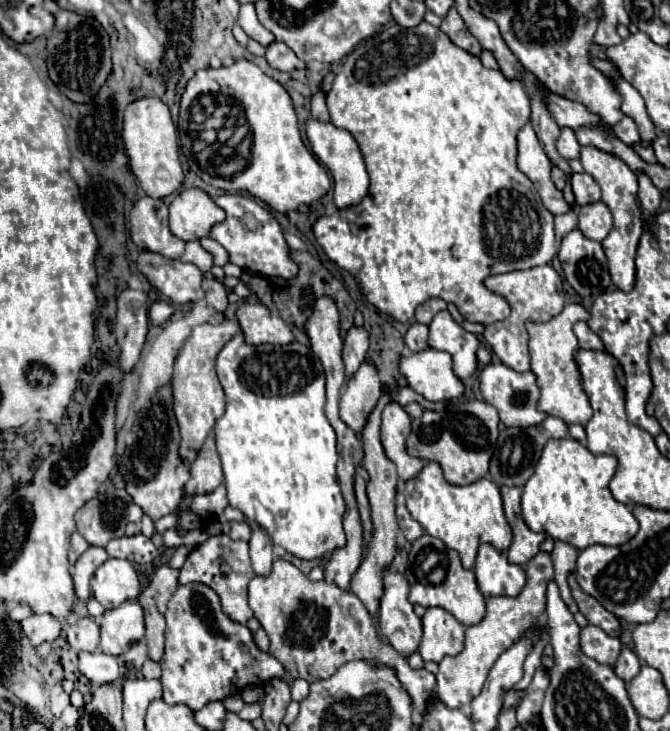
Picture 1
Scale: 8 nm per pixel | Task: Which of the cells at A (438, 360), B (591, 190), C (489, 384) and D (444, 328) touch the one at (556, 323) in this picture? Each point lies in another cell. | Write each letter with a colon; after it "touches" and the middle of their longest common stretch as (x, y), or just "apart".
A: apart
B: apart
C: touches (540, 393)
D: apart

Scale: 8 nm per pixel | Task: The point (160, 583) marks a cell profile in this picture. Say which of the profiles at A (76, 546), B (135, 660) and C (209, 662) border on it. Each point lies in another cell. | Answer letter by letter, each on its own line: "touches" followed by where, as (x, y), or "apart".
A: apart
B: touches (146, 647)
C: touches (165, 623)

